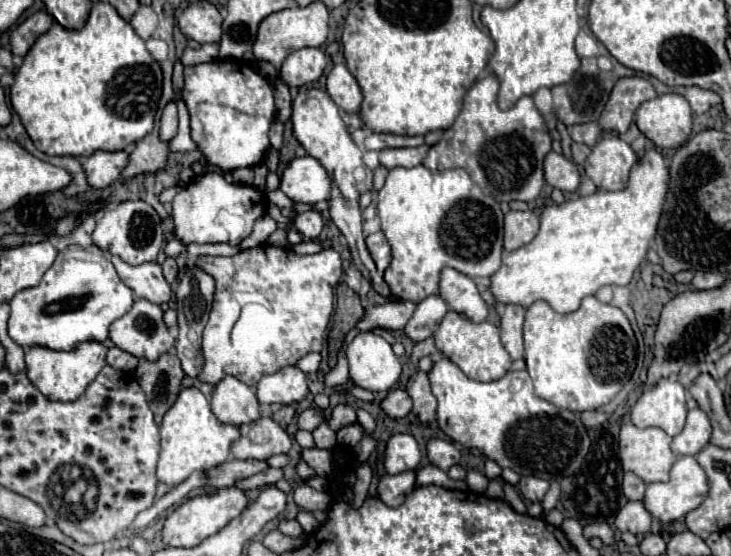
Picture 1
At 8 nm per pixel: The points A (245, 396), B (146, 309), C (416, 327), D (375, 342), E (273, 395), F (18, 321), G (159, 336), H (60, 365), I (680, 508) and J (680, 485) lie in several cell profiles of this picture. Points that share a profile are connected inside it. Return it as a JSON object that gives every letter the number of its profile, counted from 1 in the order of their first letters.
{"A":1,"B":2,"C":3,"D":4,"E":5,"F":6,"G":2,"H":7,"I":8,"J":8}

